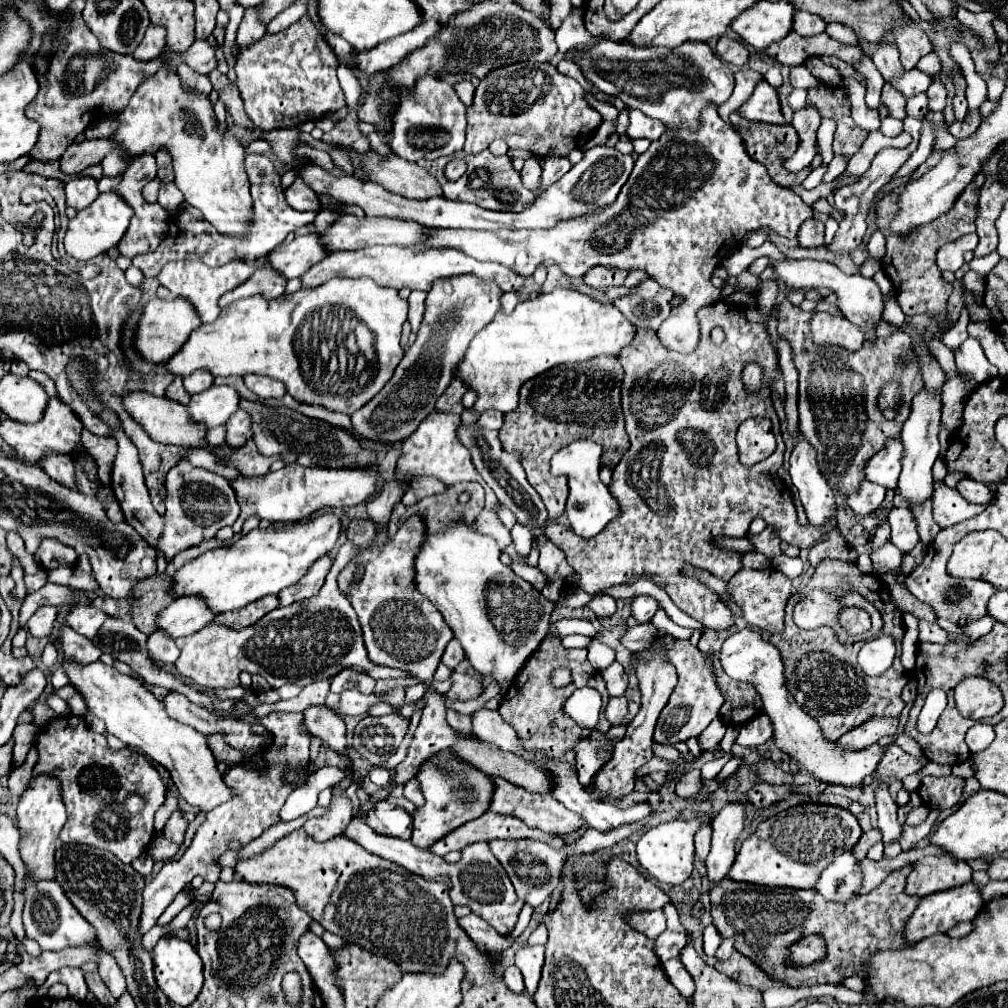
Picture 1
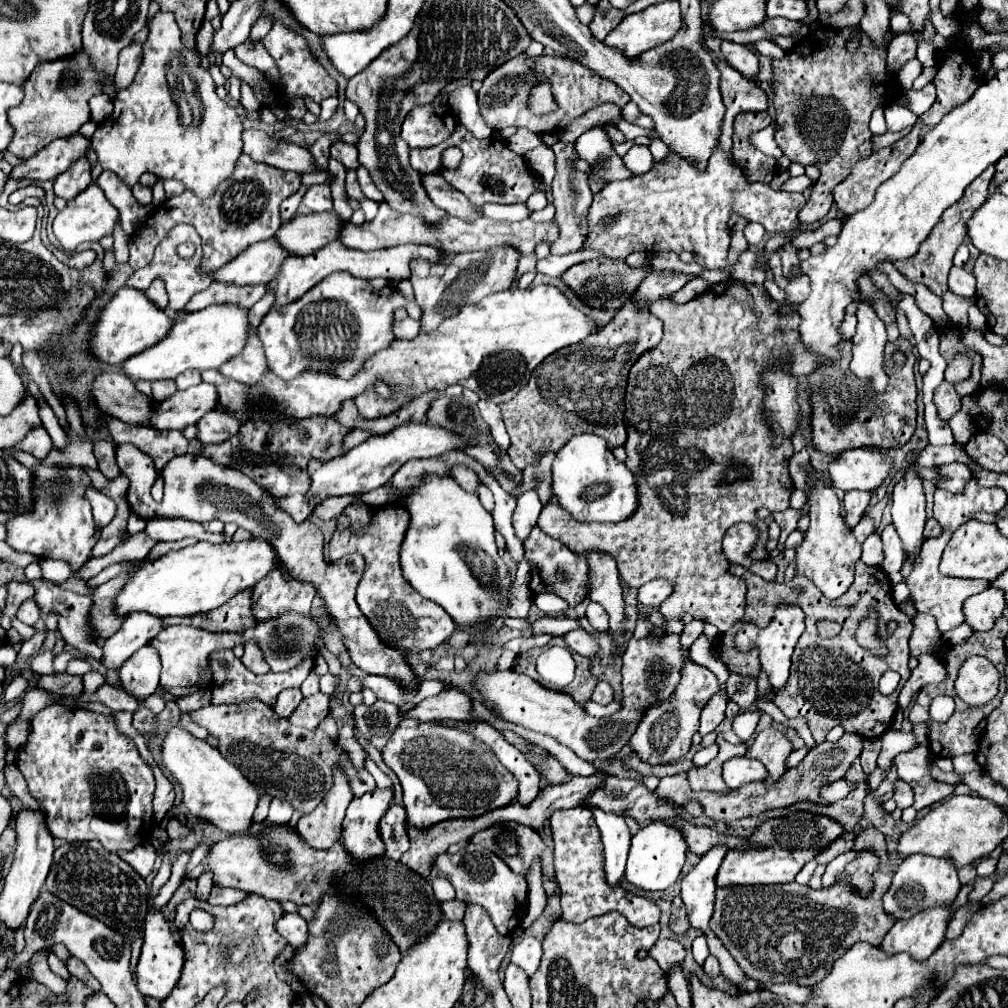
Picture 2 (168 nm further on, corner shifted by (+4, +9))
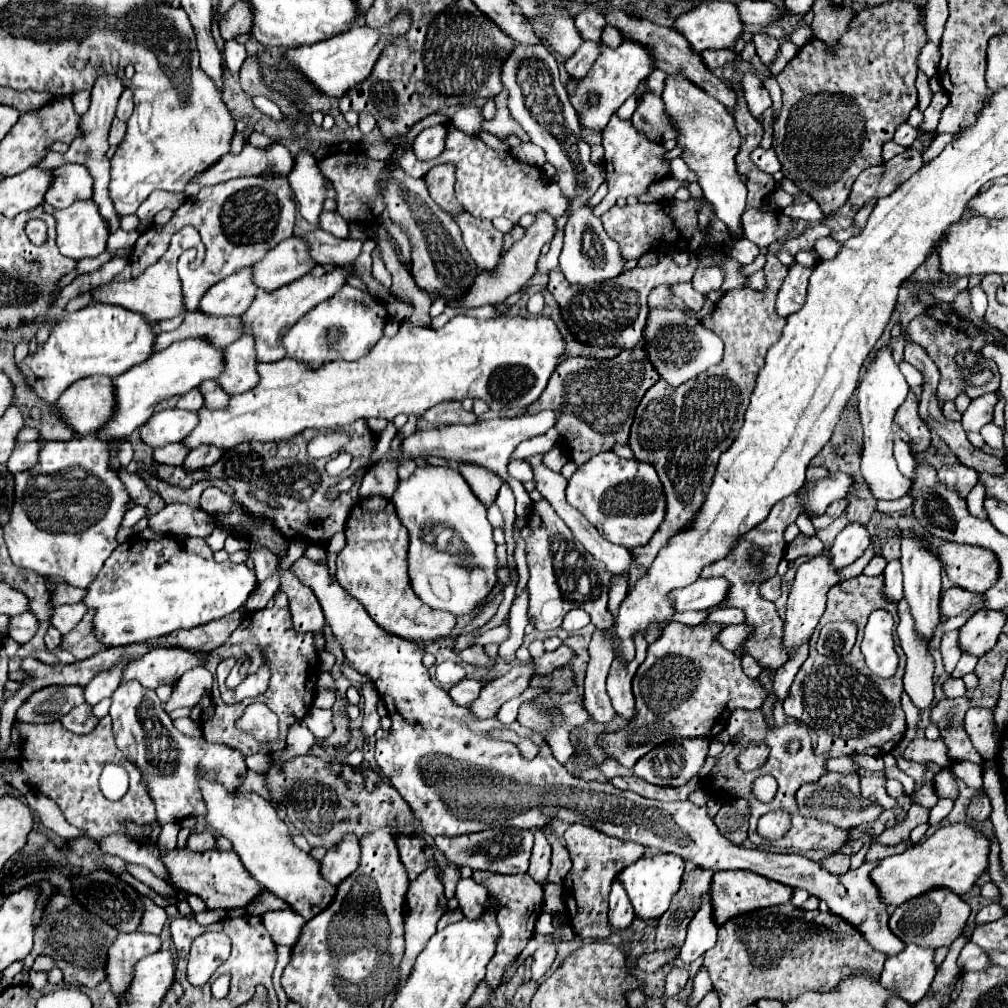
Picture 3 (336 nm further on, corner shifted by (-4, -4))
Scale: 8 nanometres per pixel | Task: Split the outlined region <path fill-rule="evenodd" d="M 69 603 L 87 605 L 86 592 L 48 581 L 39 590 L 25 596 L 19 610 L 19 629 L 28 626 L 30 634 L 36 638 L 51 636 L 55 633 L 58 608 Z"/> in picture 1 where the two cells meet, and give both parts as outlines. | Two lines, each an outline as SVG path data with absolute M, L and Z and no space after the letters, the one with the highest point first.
M48 581L42 588L25 596L19 610L19 629L24 629L27 626L29 618L32 614L39 610L41 606L55 606L61 608L64 604L74 603L87 605L89 600L84 591L72 590L67 586L59 586Z
M41 606L29 618L27 622L28 630L36 638L49 637L55 633L55 623L58 608L55 606Z

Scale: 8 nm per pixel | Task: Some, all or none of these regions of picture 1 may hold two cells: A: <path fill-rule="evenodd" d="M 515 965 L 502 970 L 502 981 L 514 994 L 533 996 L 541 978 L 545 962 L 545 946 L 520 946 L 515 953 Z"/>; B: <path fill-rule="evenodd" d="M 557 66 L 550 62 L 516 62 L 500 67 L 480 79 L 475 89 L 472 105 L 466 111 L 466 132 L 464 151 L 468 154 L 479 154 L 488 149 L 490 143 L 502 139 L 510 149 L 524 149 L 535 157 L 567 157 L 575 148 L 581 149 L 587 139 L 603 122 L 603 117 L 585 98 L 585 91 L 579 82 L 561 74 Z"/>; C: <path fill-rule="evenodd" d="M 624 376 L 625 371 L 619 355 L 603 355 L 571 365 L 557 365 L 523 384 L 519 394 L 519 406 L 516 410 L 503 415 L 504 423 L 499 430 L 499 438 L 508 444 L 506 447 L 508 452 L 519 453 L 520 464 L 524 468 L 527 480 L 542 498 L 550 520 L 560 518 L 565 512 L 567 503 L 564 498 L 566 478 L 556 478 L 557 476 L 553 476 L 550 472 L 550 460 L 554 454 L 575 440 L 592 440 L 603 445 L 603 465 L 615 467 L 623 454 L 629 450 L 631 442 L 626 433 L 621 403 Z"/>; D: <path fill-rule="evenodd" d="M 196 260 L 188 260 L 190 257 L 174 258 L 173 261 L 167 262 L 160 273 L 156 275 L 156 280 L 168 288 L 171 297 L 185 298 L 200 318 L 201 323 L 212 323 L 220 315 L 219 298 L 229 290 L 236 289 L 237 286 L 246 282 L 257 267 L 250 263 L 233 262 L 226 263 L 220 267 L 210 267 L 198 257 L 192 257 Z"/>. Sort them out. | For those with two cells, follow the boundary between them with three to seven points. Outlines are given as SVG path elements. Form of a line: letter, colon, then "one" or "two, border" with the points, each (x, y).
A: two, border (515, 964), (522, 976), (525, 992)
B: one
C: one
D: one

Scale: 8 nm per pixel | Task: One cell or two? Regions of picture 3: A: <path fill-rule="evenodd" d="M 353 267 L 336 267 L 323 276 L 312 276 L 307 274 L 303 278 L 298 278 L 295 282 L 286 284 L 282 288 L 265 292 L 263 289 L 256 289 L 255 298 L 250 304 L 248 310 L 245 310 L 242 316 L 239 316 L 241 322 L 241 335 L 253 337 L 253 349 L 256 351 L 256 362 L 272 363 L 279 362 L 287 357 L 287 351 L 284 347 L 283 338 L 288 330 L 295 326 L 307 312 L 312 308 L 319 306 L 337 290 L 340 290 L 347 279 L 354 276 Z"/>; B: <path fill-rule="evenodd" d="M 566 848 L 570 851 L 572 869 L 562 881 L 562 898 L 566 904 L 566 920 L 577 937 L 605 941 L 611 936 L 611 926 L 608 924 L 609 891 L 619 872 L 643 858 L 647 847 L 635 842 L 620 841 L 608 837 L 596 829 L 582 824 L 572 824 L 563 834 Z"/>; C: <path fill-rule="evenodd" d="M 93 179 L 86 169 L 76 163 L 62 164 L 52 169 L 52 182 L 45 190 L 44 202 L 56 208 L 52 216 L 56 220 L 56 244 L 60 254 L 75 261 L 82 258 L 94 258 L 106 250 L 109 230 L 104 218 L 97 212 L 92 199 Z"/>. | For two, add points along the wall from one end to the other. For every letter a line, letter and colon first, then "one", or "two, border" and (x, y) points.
A: one
B: one
C: two, border (90, 199), (80, 198), (70, 205), (56, 209)

